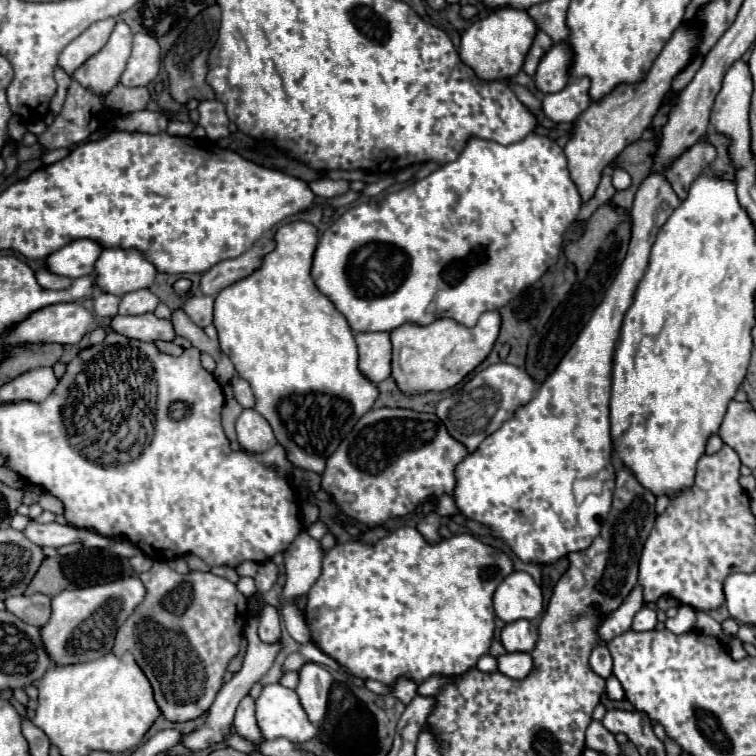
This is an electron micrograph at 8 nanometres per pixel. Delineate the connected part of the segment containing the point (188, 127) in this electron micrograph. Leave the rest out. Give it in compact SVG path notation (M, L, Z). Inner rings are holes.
M171 121L166 132L173 136L185 137L191 134L195 126L196 123L193 122Z

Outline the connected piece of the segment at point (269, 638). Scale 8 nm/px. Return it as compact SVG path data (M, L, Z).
M267 604L259 618L259 638L263 642L275 642L281 638L281 618L279 608Z

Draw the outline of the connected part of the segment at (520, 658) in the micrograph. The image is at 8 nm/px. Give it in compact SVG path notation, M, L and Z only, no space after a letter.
M525 652L503 654L497 658L497 662L499 672L509 678L527 678L527 674L531 674L531 654Z

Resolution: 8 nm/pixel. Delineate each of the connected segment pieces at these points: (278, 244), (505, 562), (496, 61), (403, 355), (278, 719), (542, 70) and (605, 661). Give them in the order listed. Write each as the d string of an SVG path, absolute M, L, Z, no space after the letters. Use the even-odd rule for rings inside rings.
M289 222L275 232L275 250L239 282L225 286L215 296L213 324L221 350L231 358L237 376L247 380L255 394L255 410L267 418L277 442L285 448L287 460L303 470L321 474L325 460L351 432L355 422L371 410L379 390L357 368L357 346L353 332L333 302L323 296L311 280L311 262L317 246L317 228L309 222Z
M405 526L405 528L399 528L399 530L391 532L383 540L379 540L375 546L365 546L361 542L347 542L347 544L337 544L335 548L331 548L323 556L323 570L321 570L319 580L309 590L309 602L307 602L307 608L305 608L305 616L307 616L307 624L311 628L313 640L319 644L319 648L323 652L327 652L329 656L337 658L339 664L345 666L355 676L377 680L377 682L383 682L383 684L391 684L399 676L409 676L409 678L413 678L417 682L423 682L429 676L435 676L435 674L447 674L447 676L455 674L455 676L461 676L469 668L473 668L483 654L489 652L489 646L491 646L491 640L493 640L493 632L495 632L493 592L497 590L499 582L503 582L503 578L509 576L511 572L513 572L513 562L511 562L511 558L503 550L491 548L489 544L483 544L481 540L477 540L471 534L457 534L453 538L441 540L439 544L431 546L431 544L425 542L425 538L415 528Z
M503 8L497 12L489 12L487 16L479 18L463 32L459 54L463 62L471 66L475 74L479 74L479 78L487 82L507 80L507 78L513 78L521 70L535 32L537 32L537 24L529 18L525 10Z
M485 312L473 328L459 326L449 318L441 318L429 326L403 324L391 332L393 360L391 376L397 388L405 396L417 396L423 392L443 392L457 386L469 372L473 372L491 352L501 318L499 312Z
M281 684L263 686L263 692L255 700L255 718L267 740L283 736L299 744L317 734L317 726L307 720L295 690Z
M567 42L555 44L539 62L535 72L535 84L543 94L555 94L555 90L563 90L569 82L569 64L571 64L571 50Z
M597 644L593 648L593 652L589 656L589 666L601 678L609 678L611 676L611 654L609 654L605 644Z

